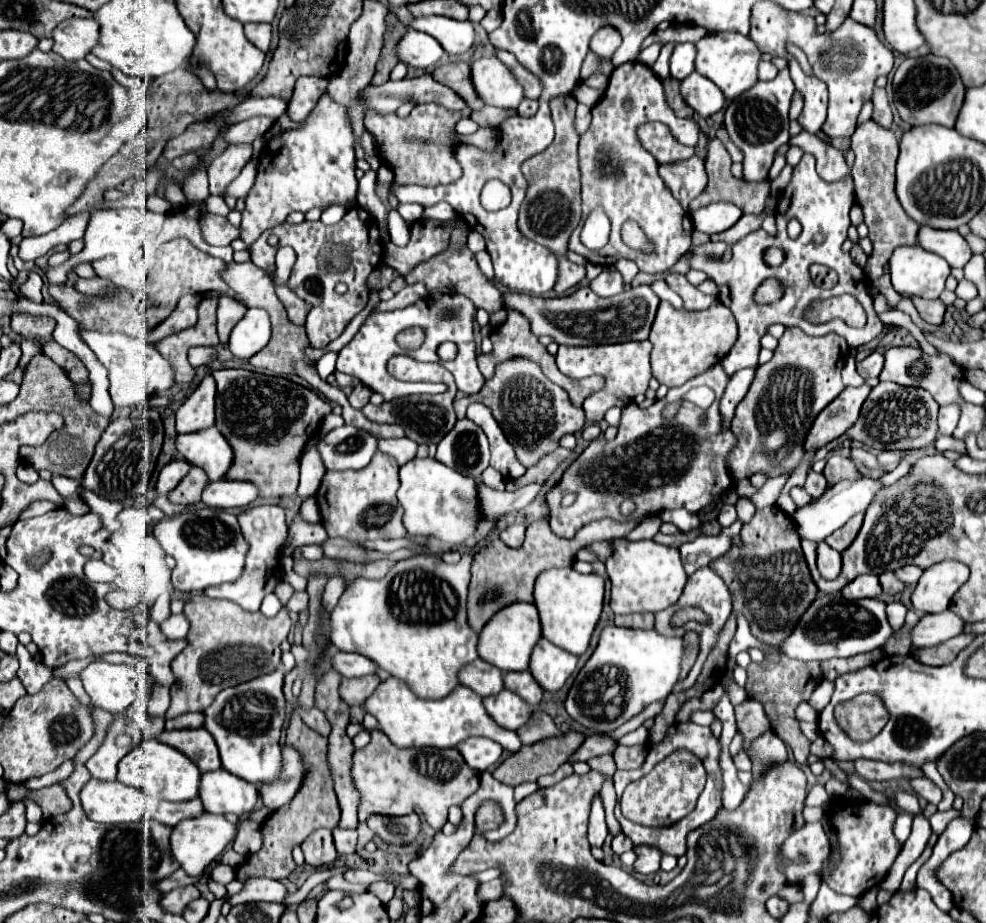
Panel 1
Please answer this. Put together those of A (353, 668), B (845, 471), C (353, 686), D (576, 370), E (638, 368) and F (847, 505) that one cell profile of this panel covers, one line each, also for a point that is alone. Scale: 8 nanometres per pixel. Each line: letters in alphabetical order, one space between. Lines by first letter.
A
B
C
D E
F

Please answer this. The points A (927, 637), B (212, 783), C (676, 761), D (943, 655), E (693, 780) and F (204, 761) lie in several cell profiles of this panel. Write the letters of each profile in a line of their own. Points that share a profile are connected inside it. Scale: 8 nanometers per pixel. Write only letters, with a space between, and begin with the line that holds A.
A
B
C E
D
F

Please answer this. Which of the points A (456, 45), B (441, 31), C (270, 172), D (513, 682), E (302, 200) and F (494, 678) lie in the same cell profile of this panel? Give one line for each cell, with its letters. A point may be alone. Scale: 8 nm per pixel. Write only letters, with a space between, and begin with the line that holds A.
A B
C E
D
F

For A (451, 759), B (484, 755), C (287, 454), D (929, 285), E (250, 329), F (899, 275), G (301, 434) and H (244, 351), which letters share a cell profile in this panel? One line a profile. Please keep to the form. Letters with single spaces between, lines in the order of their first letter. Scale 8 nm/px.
A
B
C G
D F
E H

